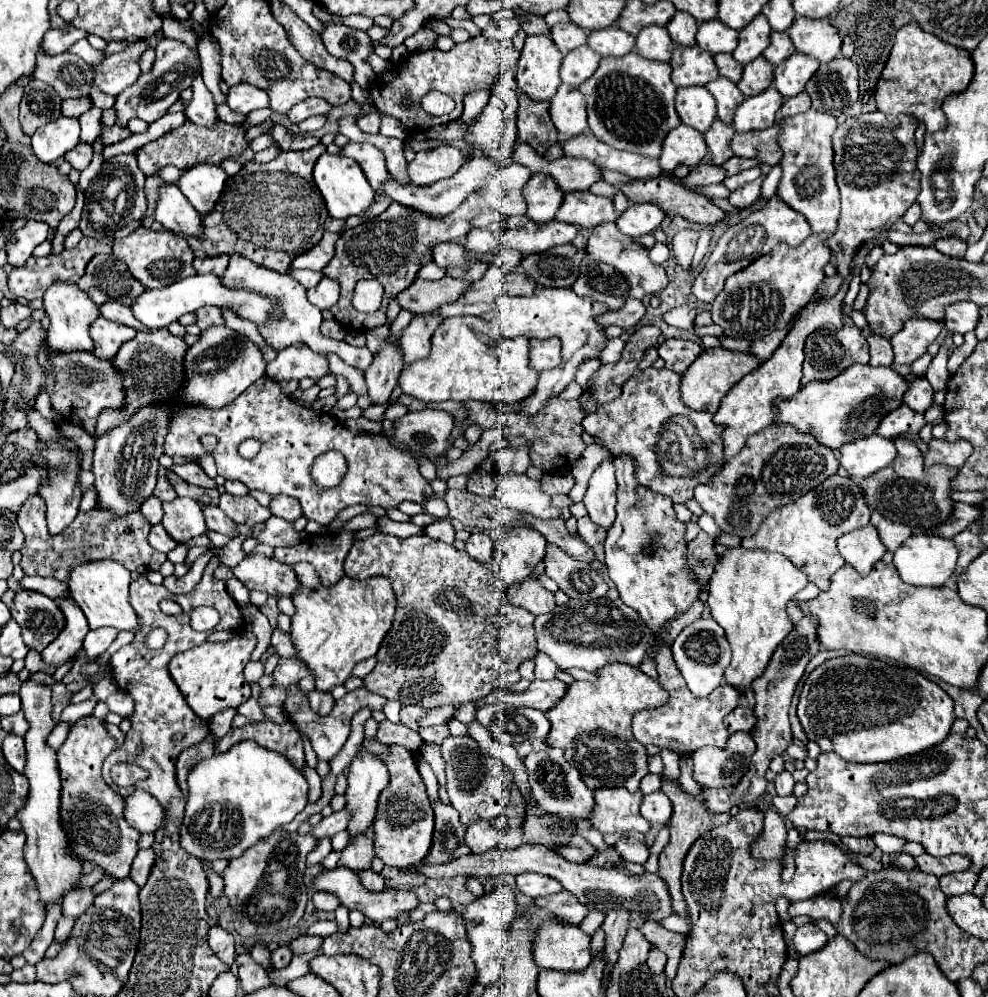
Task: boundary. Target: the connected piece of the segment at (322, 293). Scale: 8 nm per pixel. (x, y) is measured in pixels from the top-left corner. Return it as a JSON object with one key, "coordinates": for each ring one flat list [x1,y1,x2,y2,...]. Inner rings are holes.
{"coordinates":[[324,277,316,287,308,289,308,301,320,309,330,309,340,295,340,285,328,277]]}

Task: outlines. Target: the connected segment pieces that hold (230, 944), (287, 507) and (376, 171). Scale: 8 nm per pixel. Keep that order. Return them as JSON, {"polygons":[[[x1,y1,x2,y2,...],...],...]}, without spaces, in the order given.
{"polygons":[[[218,925,210,927,210,931,208,931,208,945,224,963,228,963,228,965,234,963,234,957,236,957,234,955,234,937,228,931,224,931]],[[276,495,276,497,272,497,270,511,276,517,282,517,286,521,296,521,298,517,302,517,300,503,294,497,290,497,290,495]],[[348,143,342,147,340,155,352,157,362,167,364,175,368,177,374,191,380,191,382,183,388,179,388,169,384,155,374,145,360,145,360,143]]]}

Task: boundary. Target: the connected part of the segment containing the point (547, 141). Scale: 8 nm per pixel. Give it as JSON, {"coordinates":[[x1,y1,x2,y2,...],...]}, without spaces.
{"coordinates":[[518,95,518,139,526,141,544,155,550,145,558,141,558,131,548,113,548,101,532,101,528,95]]}

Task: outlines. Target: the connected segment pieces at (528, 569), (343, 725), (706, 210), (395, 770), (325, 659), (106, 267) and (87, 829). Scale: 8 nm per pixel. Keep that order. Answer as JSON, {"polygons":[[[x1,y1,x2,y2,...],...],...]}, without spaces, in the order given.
{"polygons":[[[512,527,504,533,490,565,506,587,522,583,544,559,546,539,532,527]],[[294,685,294,687,290,687,290,695,288,695,288,699,286,699,286,707,284,707,284,709,286,709,286,713,296,721,298,729,310,737,312,747,314,747,318,759,330,761,330,759,342,749,342,745,346,743,346,739,348,739,348,735,350,735,350,719,352,719,352,715,358,713,362,707,369,707,372,711,381,710,386,702,386,698,375,693,368,693,364,687,360,687,360,689,356,689,356,691,346,693,340,701,336,701,336,705,334,705,334,709,332,709,332,713,330,713,328,717,320,717,320,715,316,715,316,713,310,711,306,695,300,693,298,687]],[[656,177,656,179,644,179,644,181,628,181,628,183,620,183,618,189,632,201,632,203,654,203,658,205,666,215,680,215,684,219,688,219,690,223,698,223,698,225,716,225,718,221,724,221,726,213,714,205,710,199,700,197,698,193,684,189,684,185,668,179,668,177]],[[398,745,390,747,390,755,382,755,382,761,390,771,390,785,382,791,378,811,374,817,376,829,376,857,390,867,412,867,424,861,432,847,434,833,434,811,426,795,426,785,418,773,414,757]],[[294,565,294,571,302,589,292,597,296,615,292,617,290,639,296,657,306,663,310,673,316,677,316,689,332,691,352,675,356,663,376,655,394,619,394,591,386,577,372,577,366,581,342,577,340,583,326,589,316,577,312,565]],[[96,255,88,267,84,277,78,281,78,287,84,289,96,305,104,305,108,301,120,301,124,305,132,305,140,293,146,291,140,281,132,277,128,267,110,255]],[[84,717,76,723,70,725,68,739,64,745,58,749,58,769,60,769,60,781,62,781,62,793,60,793,60,815,62,815,62,825,64,831,70,837,70,849,80,857,80,861,94,863,96,867,104,869,104,875,112,875,116,879,124,879,130,873,132,859,138,853,138,841,140,833,132,829,126,819,124,819,124,797,114,793,102,779,102,761,114,751,116,741,114,737,106,731,104,721,92,717]]]}

